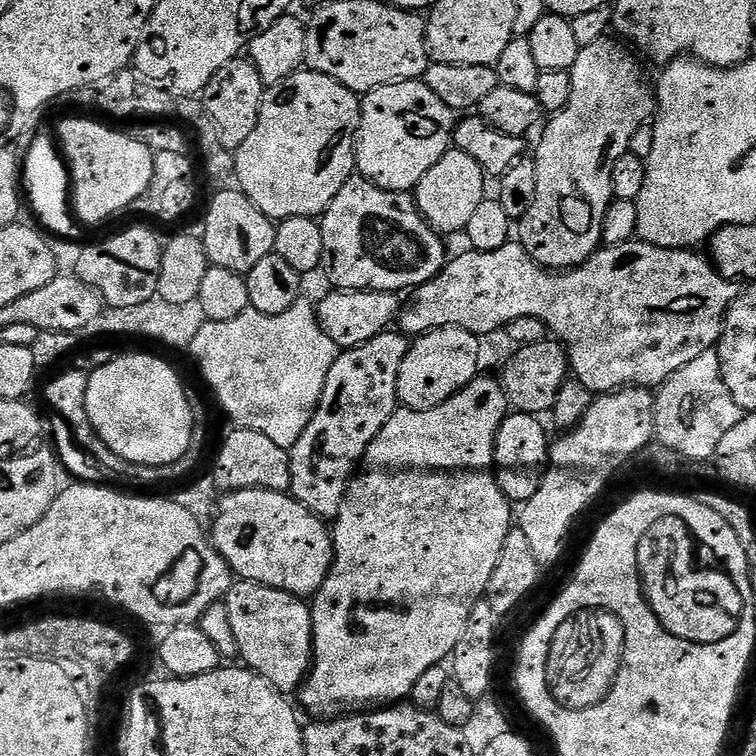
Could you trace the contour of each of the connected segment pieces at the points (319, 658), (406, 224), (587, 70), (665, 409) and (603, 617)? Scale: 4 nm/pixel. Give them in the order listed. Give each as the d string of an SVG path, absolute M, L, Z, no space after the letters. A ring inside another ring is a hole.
M477 375L476 379L470 381L461 392L442 402L442 406L434 406L430 410L397 407L395 414L386 422L386 426L382 426L378 438L370 442L362 467L348 483L348 489L342 498L340 513L336 515L334 527L331 529L332 569L328 572L326 582L322 582L322 586L310 600L312 667L310 675L298 692L301 704L299 707L301 709L304 707L309 712L309 717L335 718L345 714L375 710L381 706L392 706L411 697L414 682L418 682L418 678L426 674L430 666L443 664L451 657L452 651L458 646L458 638L462 638L462 630L466 630L470 610L474 610L478 601L485 599L488 583L494 574L494 566L498 566L498 558L506 542L506 534L510 534L514 527L514 508L502 494L493 471L496 435L505 416L510 412L508 396L504 393L504 385L499 379L491 380L484 375Z
M356 174L338 190L334 202L319 221L324 247L323 267L328 268L328 276L336 288L366 290L367 292L403 293L403 288L415 290L421 284L430 282L440 275L446 263L441 233L437 232L420 213L415 199L406 192L391 192L371 184L363 176Z
M612 38L594 42L594 46L581 48L572 67L570 102L555 113L548 125L543 125L540 145L534 159L538 174L538 194L534 206L518 224L518 243L544 268L567 270L585 264L601 247L604 235L604 215L614 197L612 194L612 167L632 147L636 130L649 123L654 116L654 92L640 73L640 64L623 48L623 43Z
M716 351L698 354L694 362L686 362L664 384L661 384L654 396L656 402L655 439L671 452L677 452L685 461L711 461L718 446L734 426L746 414L730 398L726 382L722 378L722 366Z
M602 596L602 604L582 606L582 608L568 612L568 616L556 628L552 628L552 638L550 638L552 644L546 644L546 646L550 646L550 654L546 654L546 664L544 664L546 680L548 682L560 682L562 674L570 674L570 684L572 684L570 690L562 690L562 692L566 692L564 694L566 700L560 700L560 702L570 702L570 706L576 706L576 708L582 708L582 706L596 702L606 692L608 684L614 680L616 670L628 658L628 652L630 652L630 648L628 648L630 646L630 620L624 620L620 612L606 606L608 602L612 602L610 598L614 598L614 596Z

